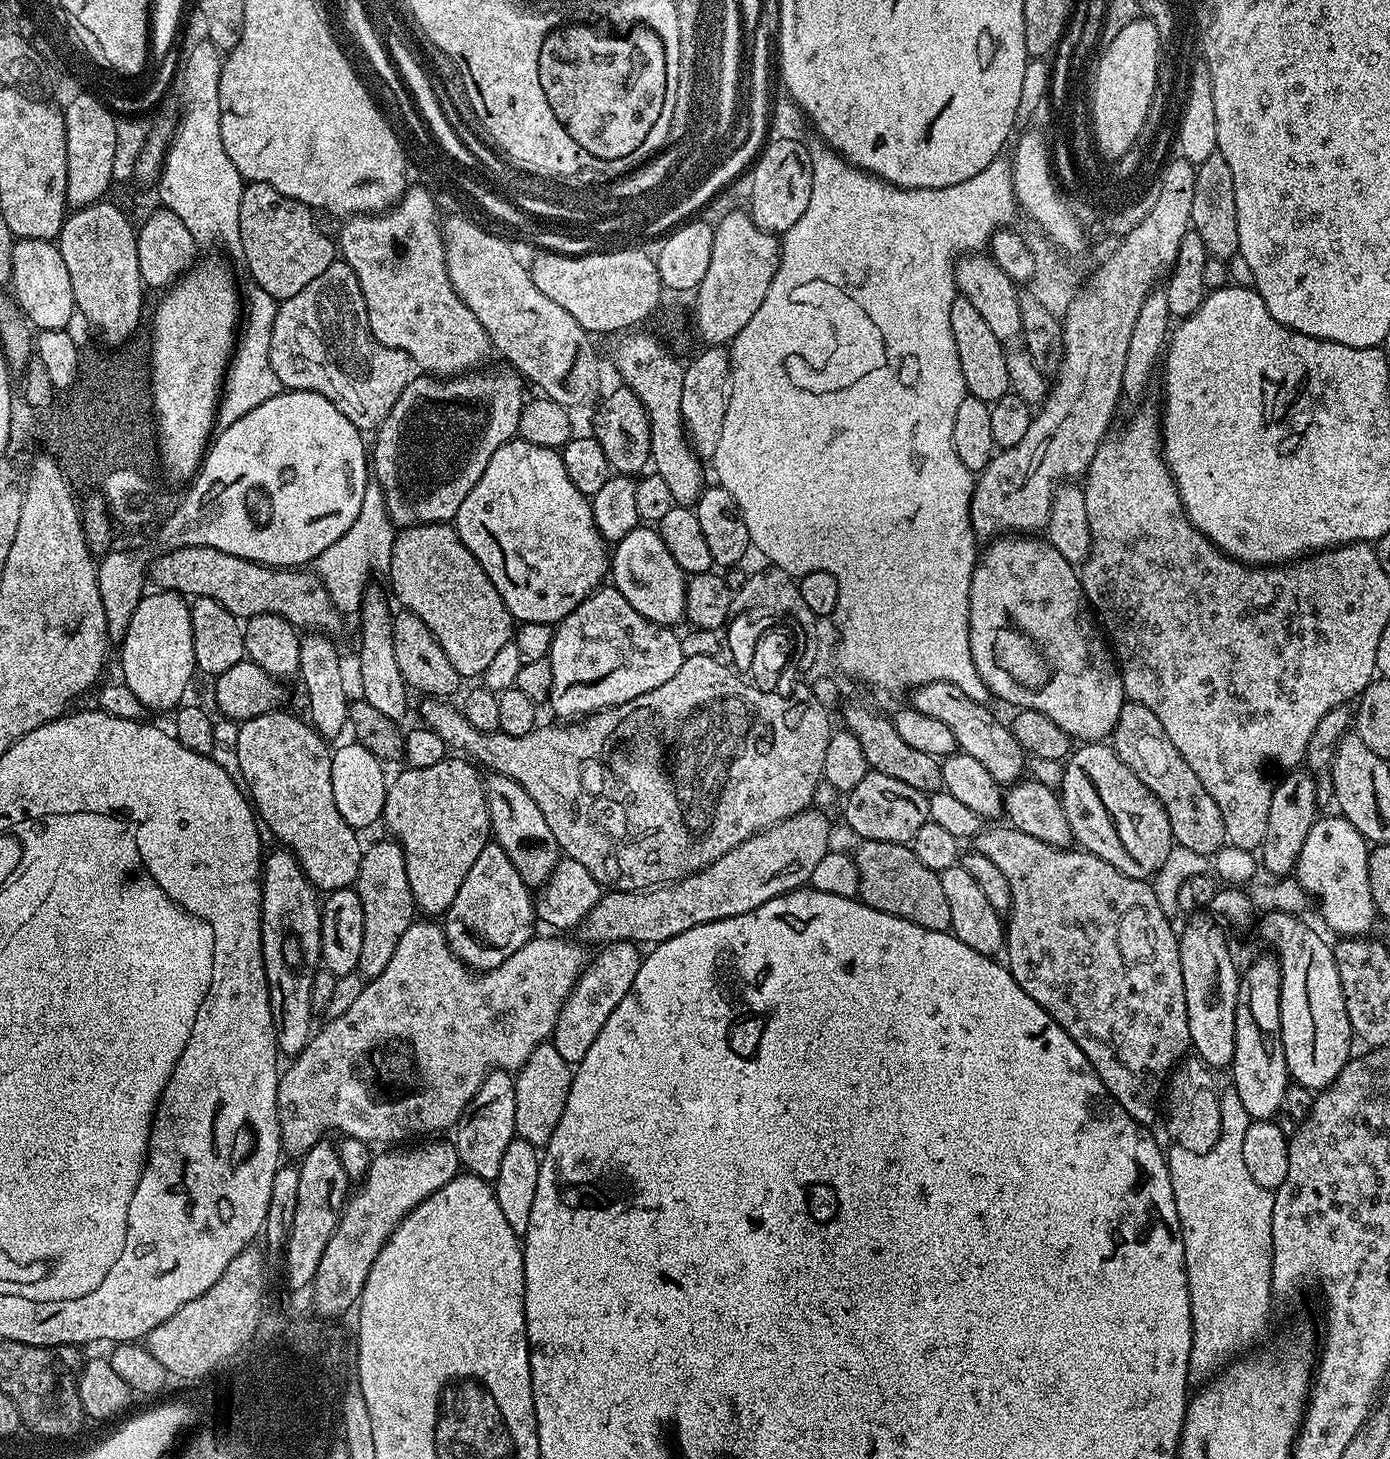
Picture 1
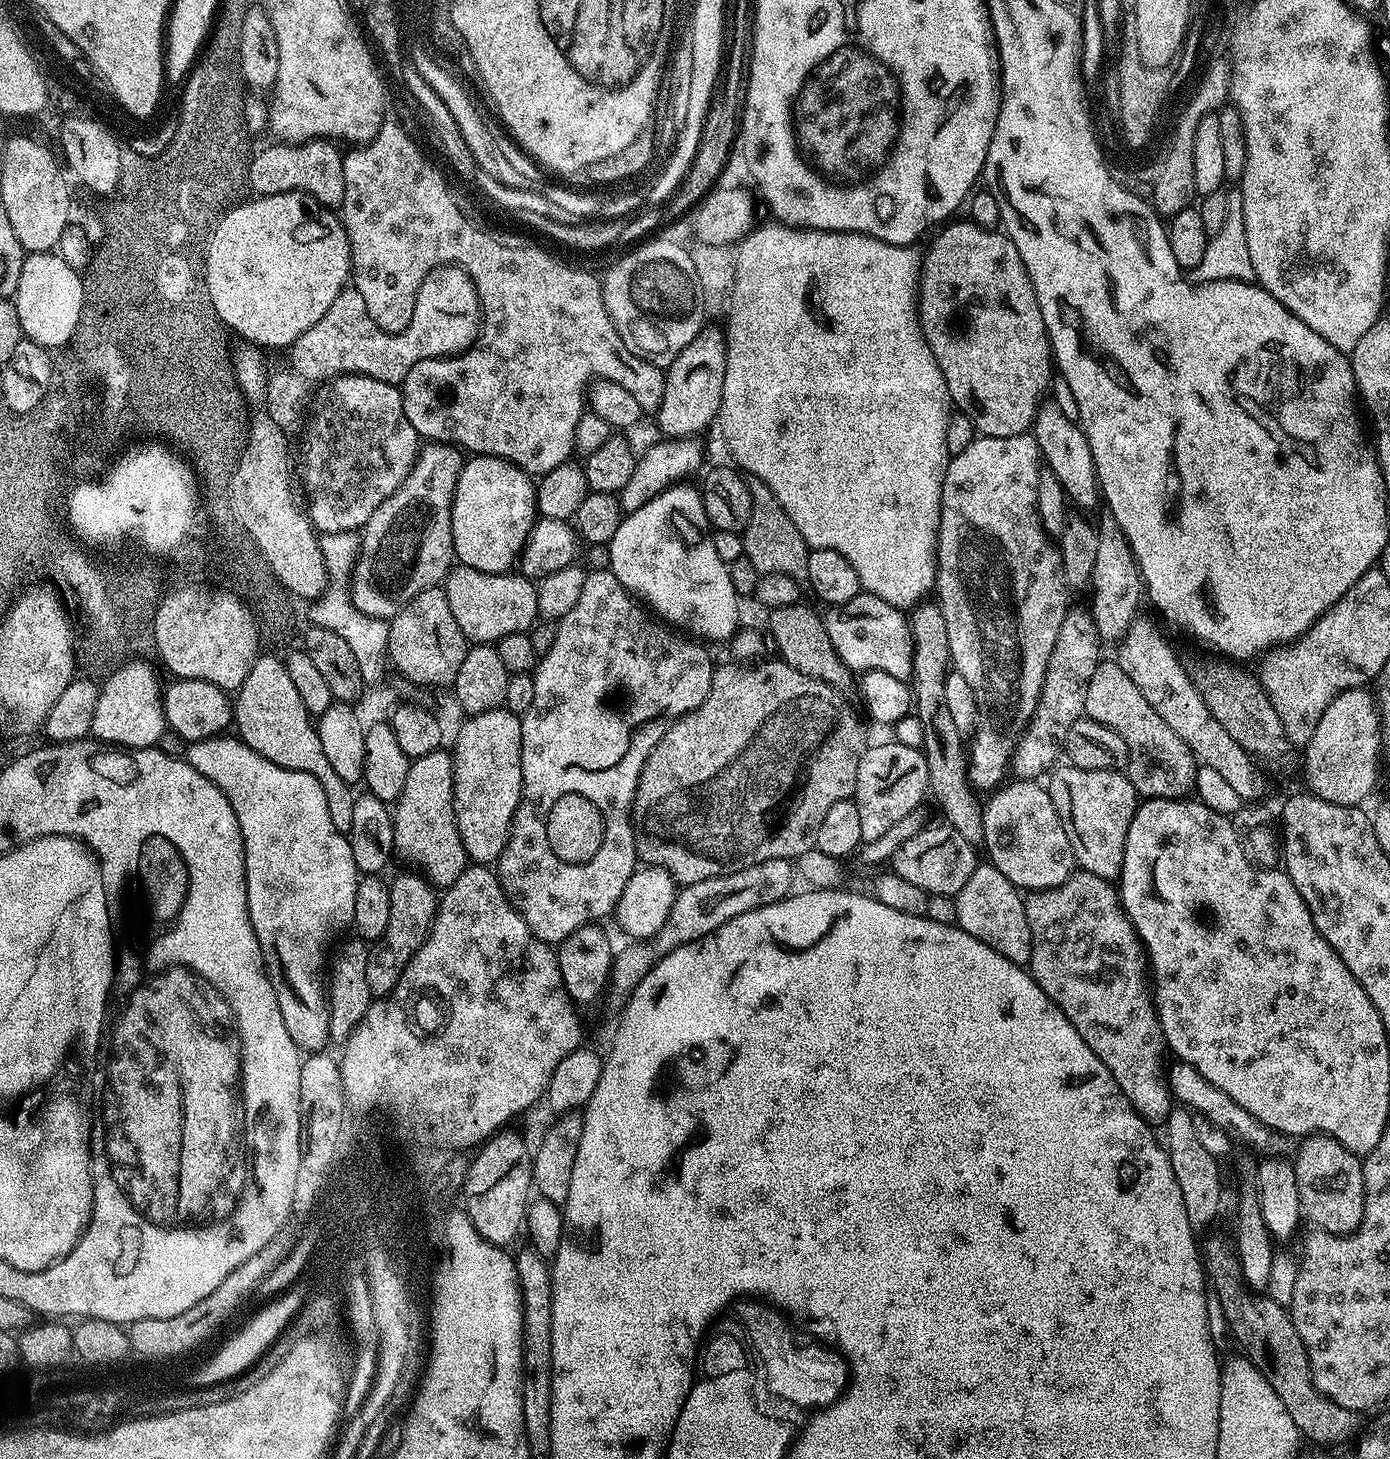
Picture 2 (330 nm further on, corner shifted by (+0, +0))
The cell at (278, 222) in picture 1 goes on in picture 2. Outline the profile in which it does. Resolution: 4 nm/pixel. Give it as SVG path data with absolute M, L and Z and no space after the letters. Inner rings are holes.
M323 138L309 142L275 142L269 148L253 155L248 161L248 187L256 196L273 196L283 192L305 192L313 196L319 204L333 210L339 209L346 194L344 181L344 158L338 156L336 145Z

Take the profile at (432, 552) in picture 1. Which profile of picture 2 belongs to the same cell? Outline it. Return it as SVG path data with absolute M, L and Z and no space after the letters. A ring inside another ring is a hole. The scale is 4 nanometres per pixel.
M461 563L449 568L442 587L454 619L470 642L495 645L496 641L507 636L527 633L537 623L540 611L536 584L523 574L512 575L474 570Z

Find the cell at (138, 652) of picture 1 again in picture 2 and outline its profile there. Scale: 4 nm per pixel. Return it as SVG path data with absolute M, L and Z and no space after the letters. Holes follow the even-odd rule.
M144 658L129 659L121 663L124 665L108 681L103 681L91 730L91 735L97 741L125 750L151 748L158 744L166 729L162 683L146 661Z

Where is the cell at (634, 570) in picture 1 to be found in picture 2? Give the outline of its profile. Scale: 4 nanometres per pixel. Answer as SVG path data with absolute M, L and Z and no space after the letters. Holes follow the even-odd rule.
M681 482L670 487L646 502L646 506L625 515L614 538L606 546L607 567L618 578L618 582L622 582L626 591L631 592L641 605L651 609L665 625L704 642L728 642L736 635L741 623L734 582L730 582L728 565L722 562L722 558L718 558L718 550L714 550L713 529L708 522L701 489L687 488L686 485L687 483Z

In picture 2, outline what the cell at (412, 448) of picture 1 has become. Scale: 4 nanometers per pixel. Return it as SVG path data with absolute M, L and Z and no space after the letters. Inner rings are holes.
M425 443L410 474L406 474L402 486L398 486L398 490L394 490L394 494L390 494L390 498L386 498L386 502L382 502L382 506L378 506L374 514L370 514L367 524L362 529L360 556L355 566L350 591L354 604L364 614L387 617L397 606L407 604L422 590L437 587L447 577L449 568L454 564L452 503L456 497L458 478L460 471L464 469L465 459L465 453L455 444Z

